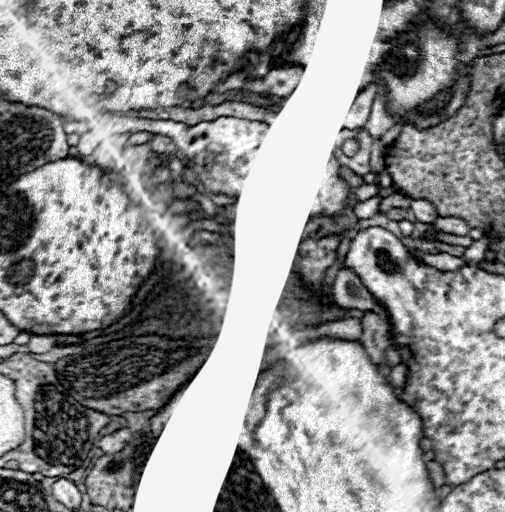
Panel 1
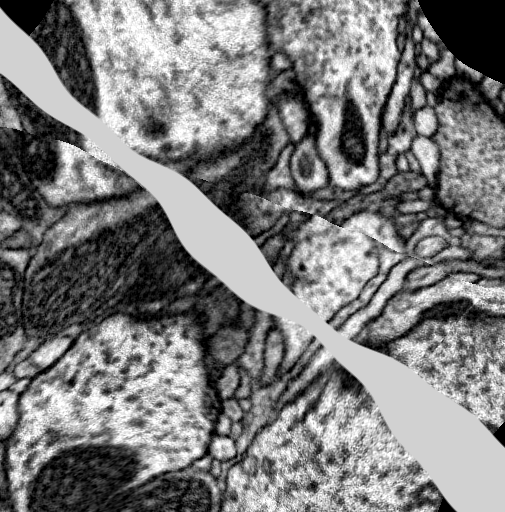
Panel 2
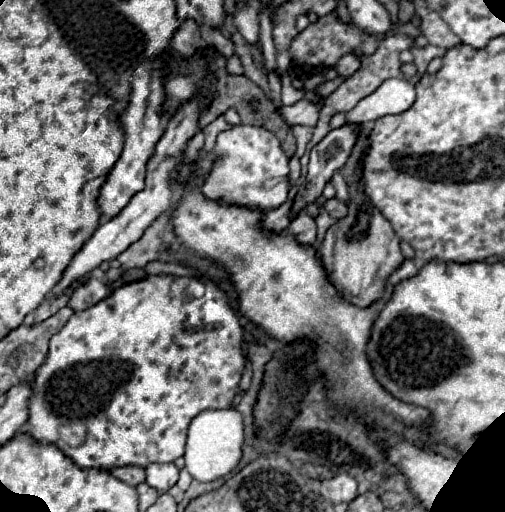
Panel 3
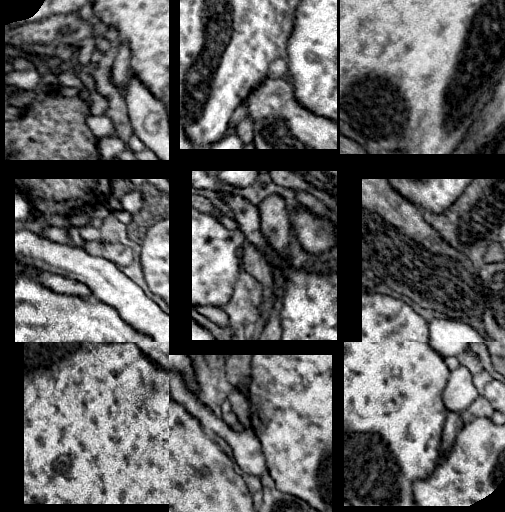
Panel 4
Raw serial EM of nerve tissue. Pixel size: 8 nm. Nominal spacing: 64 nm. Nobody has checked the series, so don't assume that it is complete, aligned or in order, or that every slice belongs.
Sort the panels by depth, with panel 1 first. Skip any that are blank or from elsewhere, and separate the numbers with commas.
1, 2, 4, 3

